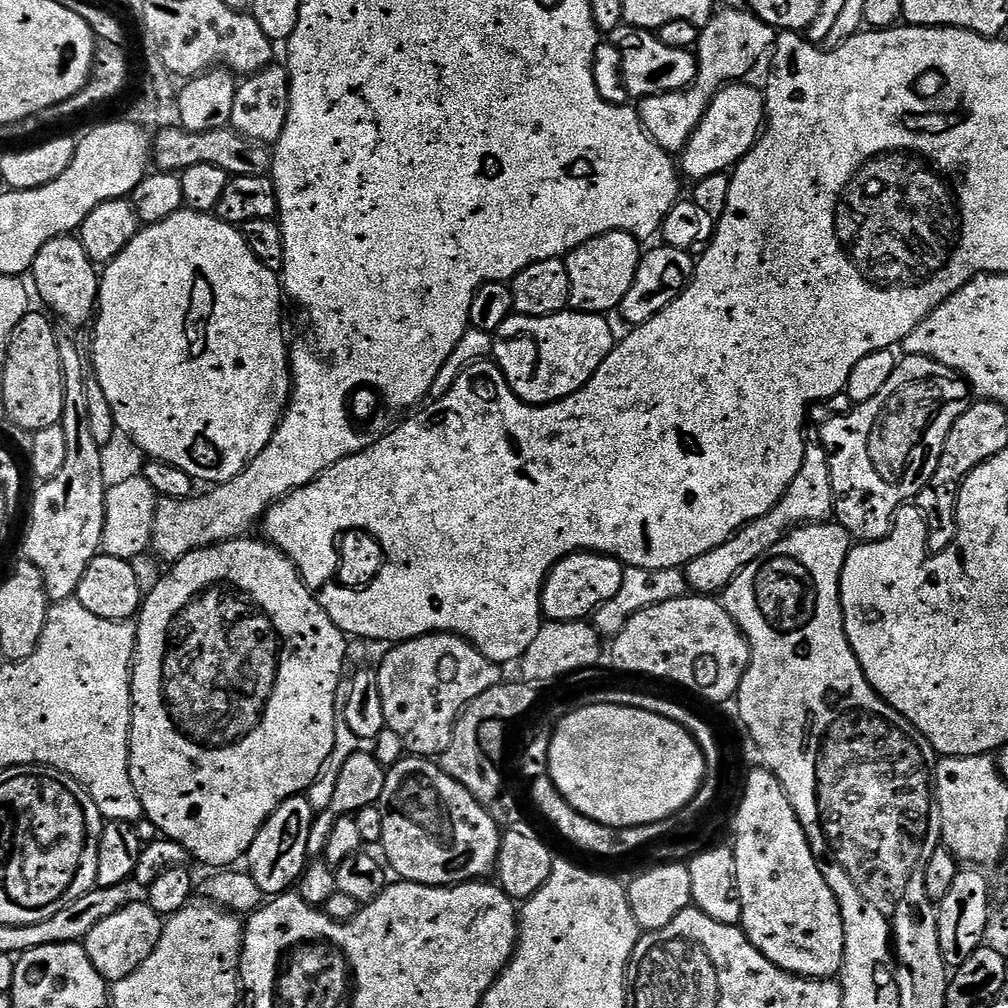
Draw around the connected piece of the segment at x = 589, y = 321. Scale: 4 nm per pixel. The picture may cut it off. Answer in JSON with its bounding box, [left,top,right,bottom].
[491,310,614,404]

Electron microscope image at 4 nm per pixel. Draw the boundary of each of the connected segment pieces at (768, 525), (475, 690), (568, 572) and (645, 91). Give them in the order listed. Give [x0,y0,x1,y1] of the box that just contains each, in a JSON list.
[[684,431,836,594],[378,632,501,758],[540,552,625,621],[608,25,699,100]]

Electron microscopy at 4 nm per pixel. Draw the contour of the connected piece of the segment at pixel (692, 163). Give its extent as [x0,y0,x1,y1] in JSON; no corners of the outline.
[678,82,766,182]

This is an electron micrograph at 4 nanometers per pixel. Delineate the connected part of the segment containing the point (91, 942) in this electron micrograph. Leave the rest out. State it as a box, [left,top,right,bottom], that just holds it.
[82,902,164,982]

